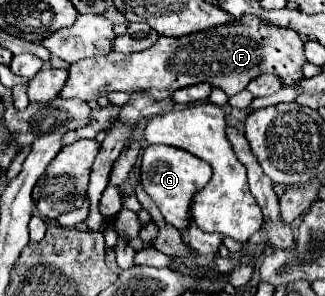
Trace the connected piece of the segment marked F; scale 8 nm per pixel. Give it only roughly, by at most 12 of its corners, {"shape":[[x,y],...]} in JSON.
{"shape":[[238,16],[70,66],[62,98],[304,80],[302,38]]}

